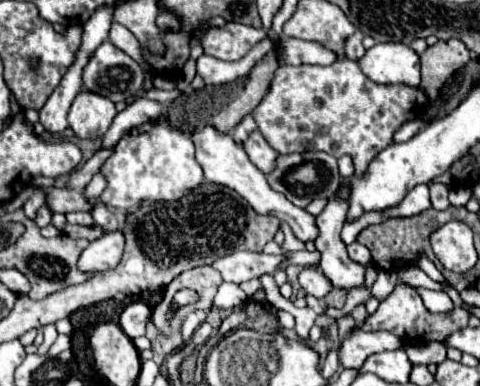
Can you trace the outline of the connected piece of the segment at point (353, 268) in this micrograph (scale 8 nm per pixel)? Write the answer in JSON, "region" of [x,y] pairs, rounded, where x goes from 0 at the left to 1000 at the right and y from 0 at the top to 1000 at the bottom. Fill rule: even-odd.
{"region":[[[710,479],[690,510],[685,510],[685,526],[677,531],[677,541],[669,547],[669,557],[660,557],[660,588],[669,598],[665,619],[656,624],[656,640],[660,650],[669,655],[669,676],[665,676],[665,692],[673,697],[677,718],[694,733],[694,744],[715,744],[715,749],[735,749],[735,744],[756,744],[760,738],[760,697],[731,676],[727,661],[723,661],[723,640],[719,630],[710,624],[710,588],[723,567],[723,541],[727,541],[727,479]]]}

